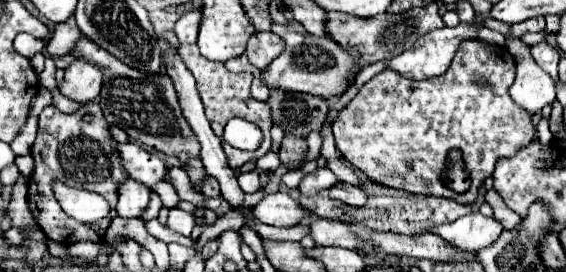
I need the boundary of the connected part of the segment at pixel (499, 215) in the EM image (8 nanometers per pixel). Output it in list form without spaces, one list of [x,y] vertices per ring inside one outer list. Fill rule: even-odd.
[[[489,190],[485,194],[485,202],[493,208],[493,218],[503,226],[503,230],[515,230],[521,226],[523,218],[519,214],[515,214],[511,208],[507,208],[503,198],[499,198],[499,194],[495,190]]]

